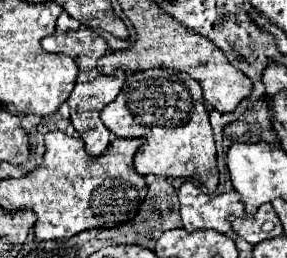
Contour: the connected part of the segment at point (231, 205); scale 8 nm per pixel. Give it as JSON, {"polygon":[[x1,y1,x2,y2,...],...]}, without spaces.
{"polygon":[[183,182,179,188,179,202,183,228,187,232,217,230,225,234,231,228,229,216,245,216,245,206,235,190,209,196,201,192,195,184]]}

